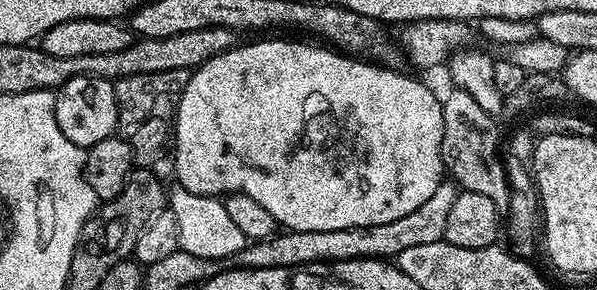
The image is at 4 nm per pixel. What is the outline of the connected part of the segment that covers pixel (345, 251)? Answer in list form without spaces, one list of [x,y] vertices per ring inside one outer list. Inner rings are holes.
[[[445,180],[413,212],[401,216],[397,220],[389,220],[389,224],[373,224],[357,228],[341,228],[329,232],[301,232],[300,230],[284,229],[276,232],[271,238],[260,242],[251,242],[236,254],[233,262],[236,267],[249,270],[261,268],[289,268],[290,266],[310,266],[313,262],[348,262],[354,258],[377,258],[393,260],[396,255],[405,252],[405,248],[414,248],[421,244],[433,244],[443,241],[445,224],[449,221],[449,211],[453,208],[453,200],[461,190],[454,181]]]

